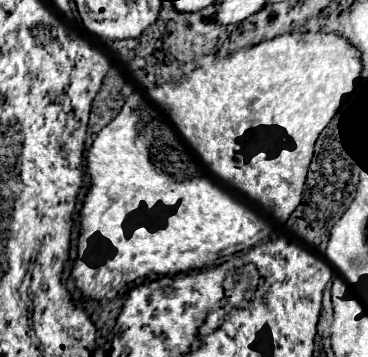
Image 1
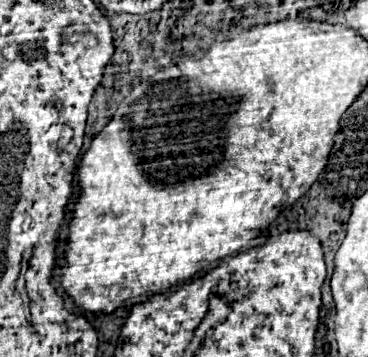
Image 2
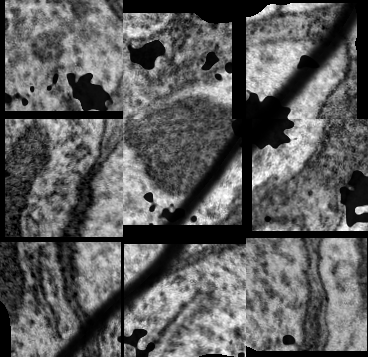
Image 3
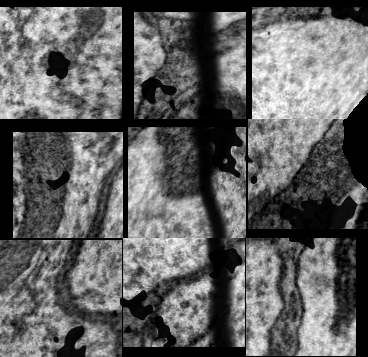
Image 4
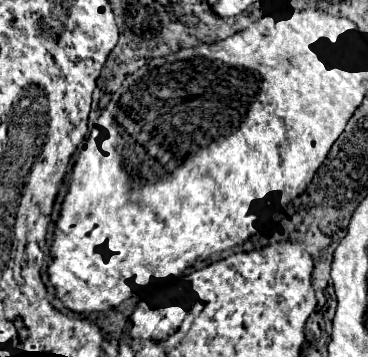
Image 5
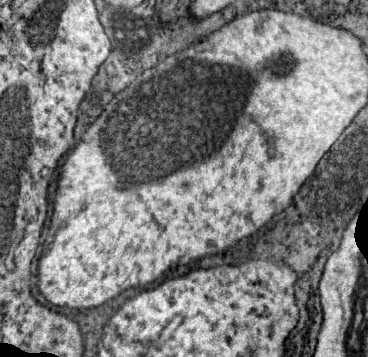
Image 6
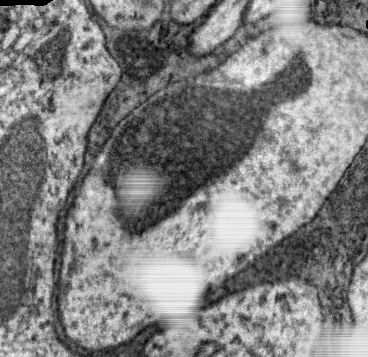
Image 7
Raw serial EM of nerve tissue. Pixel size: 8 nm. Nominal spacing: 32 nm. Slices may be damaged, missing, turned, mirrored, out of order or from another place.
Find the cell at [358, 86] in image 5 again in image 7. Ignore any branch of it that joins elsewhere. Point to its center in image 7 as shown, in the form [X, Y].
[204, 174]

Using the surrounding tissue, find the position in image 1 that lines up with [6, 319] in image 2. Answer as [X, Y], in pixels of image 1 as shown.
[9, 326]

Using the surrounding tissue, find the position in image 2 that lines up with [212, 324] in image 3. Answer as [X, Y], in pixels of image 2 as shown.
[221, 336]

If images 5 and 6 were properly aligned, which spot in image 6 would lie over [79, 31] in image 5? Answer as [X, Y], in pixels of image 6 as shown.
[68, 39]

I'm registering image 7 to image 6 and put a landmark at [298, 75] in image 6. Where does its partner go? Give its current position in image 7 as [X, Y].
[311, 85]

